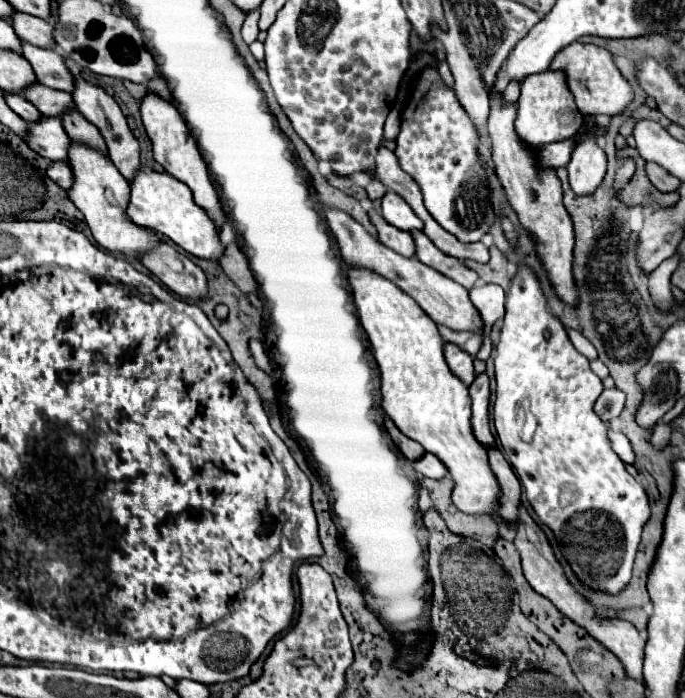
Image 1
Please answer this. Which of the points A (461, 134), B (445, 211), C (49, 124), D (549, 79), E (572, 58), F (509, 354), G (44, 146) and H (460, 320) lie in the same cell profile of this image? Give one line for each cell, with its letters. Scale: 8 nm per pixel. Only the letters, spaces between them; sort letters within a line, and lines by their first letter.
A B
C G
D
E
F
H

